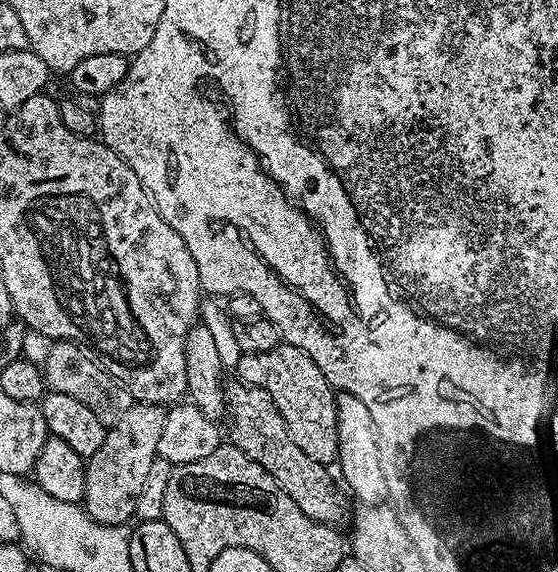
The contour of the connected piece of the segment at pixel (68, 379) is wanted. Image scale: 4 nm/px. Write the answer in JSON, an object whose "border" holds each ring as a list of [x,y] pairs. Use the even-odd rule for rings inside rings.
{"border":[[[68,339],[52,342],[48,359],[41,366],[43,377],[50,390],[66,393],[68,397],[81,401],[81,405],[89,405],[89,409],[97,413],[97,421],[101,421],[109,429],[133,404],[130,393],[99,364],[98,358],[81,343],[71,343]]]}

